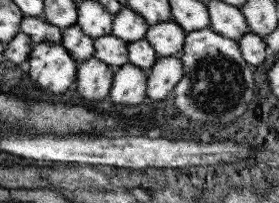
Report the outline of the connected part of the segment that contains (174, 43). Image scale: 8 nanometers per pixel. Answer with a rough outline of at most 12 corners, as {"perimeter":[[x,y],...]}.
{"perimeter":[[172,19],[150,25],[157,57],[180,55],[185,32]]}

